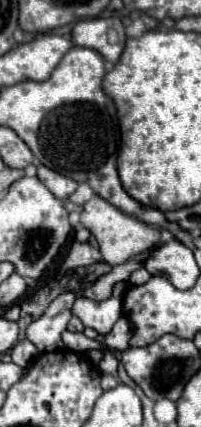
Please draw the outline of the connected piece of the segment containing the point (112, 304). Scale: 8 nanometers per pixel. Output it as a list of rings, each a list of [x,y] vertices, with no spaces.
[[[117,282],[113,288],[113,294],[107,300],[95,302],[95,300],[87,300],[87,298],[77,298],[75,306],[73,306],[73,314],[89,328],[97,330],[101,336],[109,334],[113,324],[119,320],[121,316],[121,306],[123,306],[123,294],[125,290],[125,282]]]

